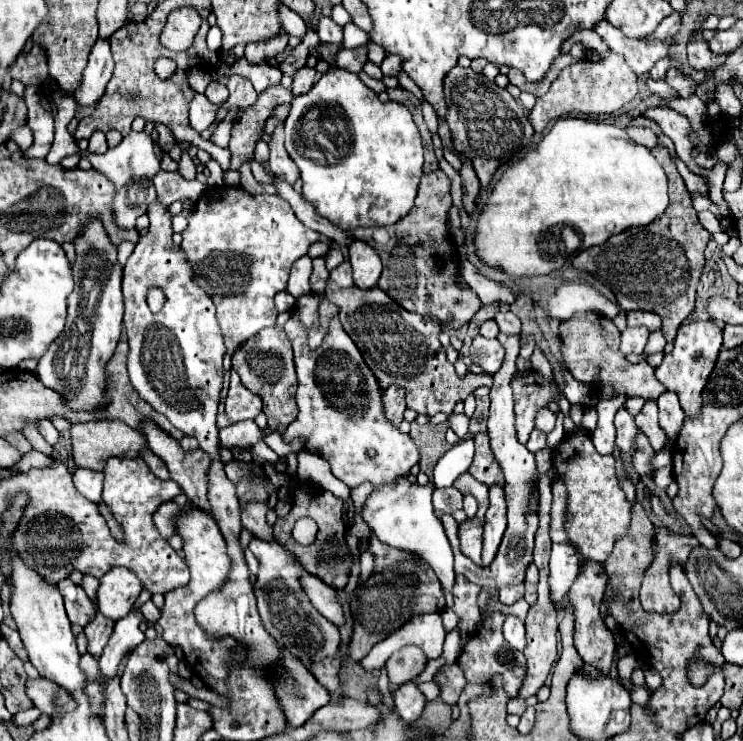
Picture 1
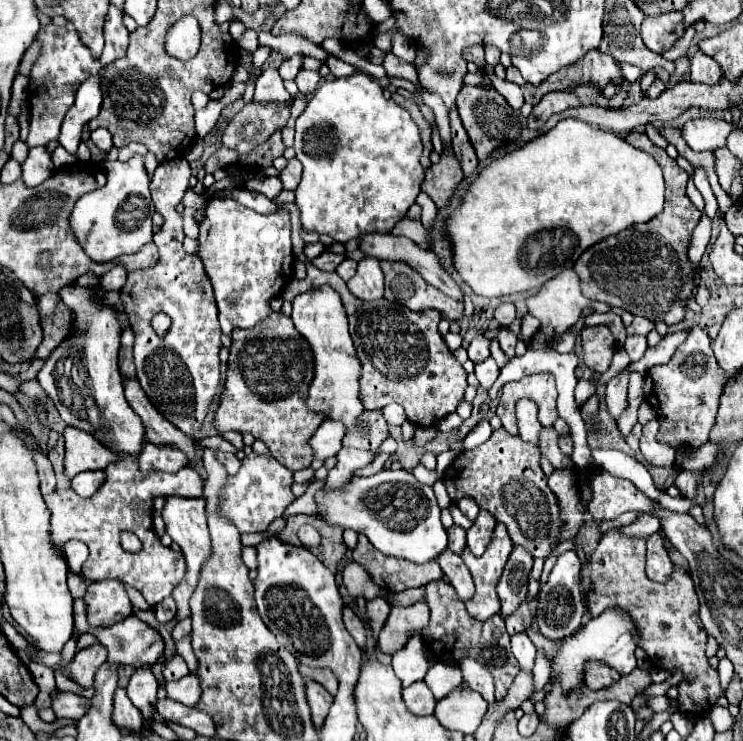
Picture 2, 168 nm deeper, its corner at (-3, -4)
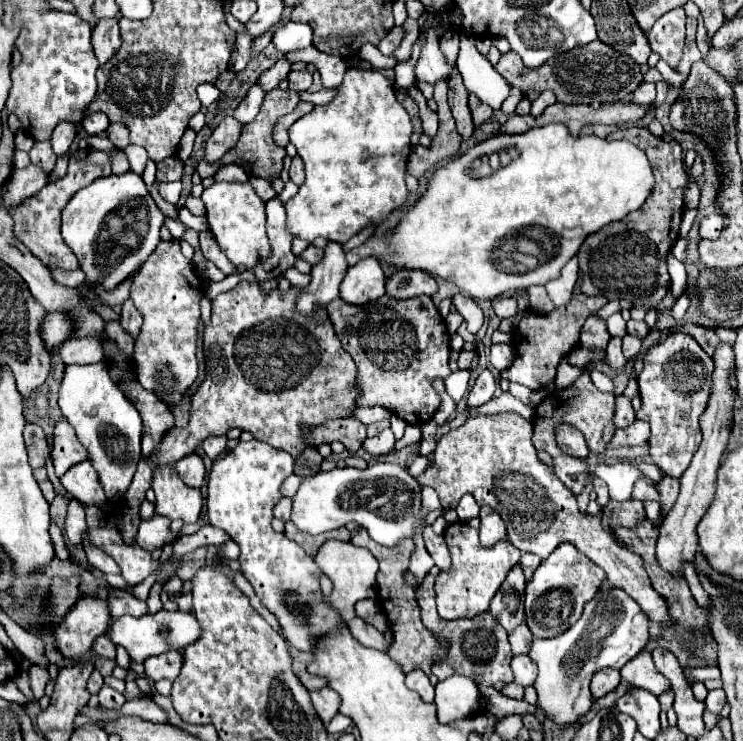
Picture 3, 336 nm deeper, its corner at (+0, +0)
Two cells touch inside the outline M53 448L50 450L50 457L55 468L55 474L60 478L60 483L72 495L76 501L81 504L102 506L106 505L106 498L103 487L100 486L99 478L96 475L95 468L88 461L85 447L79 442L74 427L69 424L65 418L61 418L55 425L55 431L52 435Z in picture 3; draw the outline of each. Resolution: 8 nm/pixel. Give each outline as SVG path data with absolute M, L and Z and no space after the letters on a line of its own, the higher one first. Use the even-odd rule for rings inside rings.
M61 418L56 423L52 436L50 457L57 477L61 478L70 467L80 461L88 460L85 447L79 442L74 427L67 419Z
M80 461L70 467L60 478L60 483L81 504L102 506L106 505L103 487L100 486L99 478L91 463Z

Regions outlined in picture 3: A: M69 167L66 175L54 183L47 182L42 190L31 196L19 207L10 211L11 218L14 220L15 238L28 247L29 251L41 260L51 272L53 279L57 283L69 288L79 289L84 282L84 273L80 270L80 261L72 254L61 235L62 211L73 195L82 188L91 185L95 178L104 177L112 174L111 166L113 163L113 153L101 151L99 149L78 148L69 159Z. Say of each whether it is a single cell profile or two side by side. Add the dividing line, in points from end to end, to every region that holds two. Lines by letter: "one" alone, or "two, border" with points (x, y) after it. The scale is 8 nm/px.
A: two, border (79, 269), (64, 269), (50, 270)

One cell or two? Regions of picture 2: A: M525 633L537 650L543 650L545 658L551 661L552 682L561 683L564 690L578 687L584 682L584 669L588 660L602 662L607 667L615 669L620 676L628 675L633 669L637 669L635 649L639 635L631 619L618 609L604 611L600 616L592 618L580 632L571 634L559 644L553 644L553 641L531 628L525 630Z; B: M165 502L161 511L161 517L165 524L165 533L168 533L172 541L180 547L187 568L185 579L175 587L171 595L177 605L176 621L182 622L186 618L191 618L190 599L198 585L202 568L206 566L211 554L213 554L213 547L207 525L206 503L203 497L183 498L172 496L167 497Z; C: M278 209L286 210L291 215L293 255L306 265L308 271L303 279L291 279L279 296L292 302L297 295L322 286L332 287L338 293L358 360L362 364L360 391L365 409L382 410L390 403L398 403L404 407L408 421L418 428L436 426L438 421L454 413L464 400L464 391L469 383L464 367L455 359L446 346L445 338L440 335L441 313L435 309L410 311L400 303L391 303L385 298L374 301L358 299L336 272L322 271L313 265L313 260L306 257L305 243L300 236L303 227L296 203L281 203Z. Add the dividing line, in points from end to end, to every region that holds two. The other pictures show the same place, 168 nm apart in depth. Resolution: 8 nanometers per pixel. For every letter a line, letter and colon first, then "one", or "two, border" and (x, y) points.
A: one
B: one
C: one

